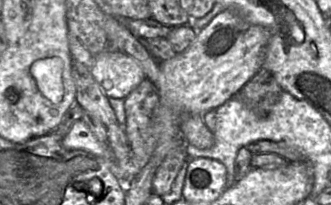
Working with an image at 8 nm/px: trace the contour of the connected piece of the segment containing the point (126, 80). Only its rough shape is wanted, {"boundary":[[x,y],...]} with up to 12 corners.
{"boundary":[[102,51],[90,70],[108,98],[146,78],[133,57]]}

